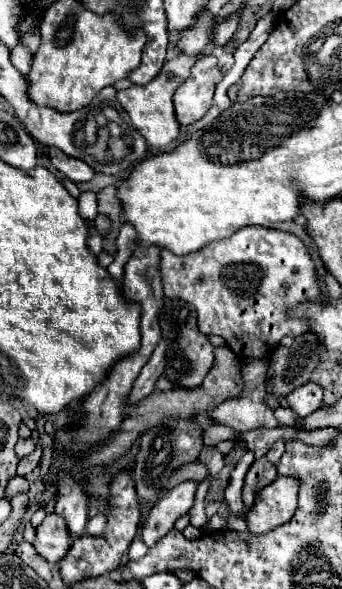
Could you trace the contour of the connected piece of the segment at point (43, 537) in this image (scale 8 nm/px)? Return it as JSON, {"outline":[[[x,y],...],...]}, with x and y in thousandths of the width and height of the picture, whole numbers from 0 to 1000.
{"outline":[[[137,873],[126,890],[108,896],[108,917],[96,920],[102,934],[149,958],[173,954],[208,930],[208,907],[190,883],[167,873]]]}

